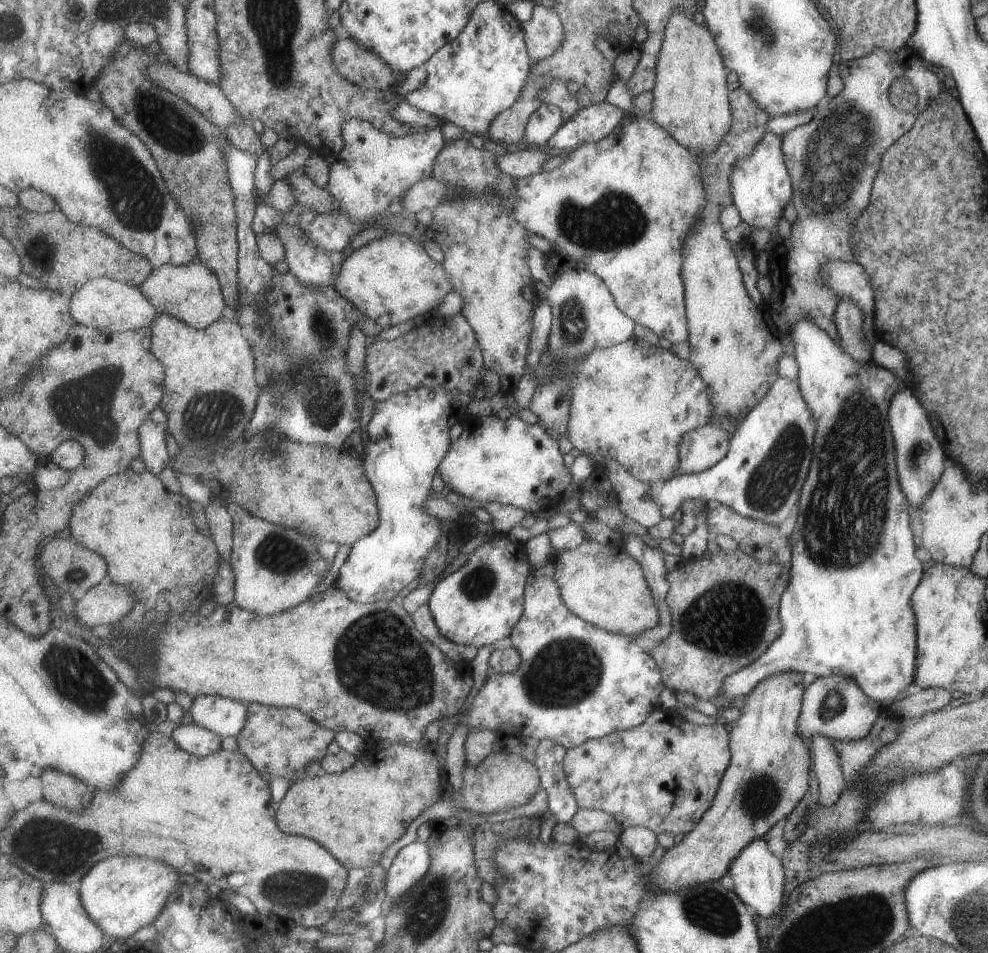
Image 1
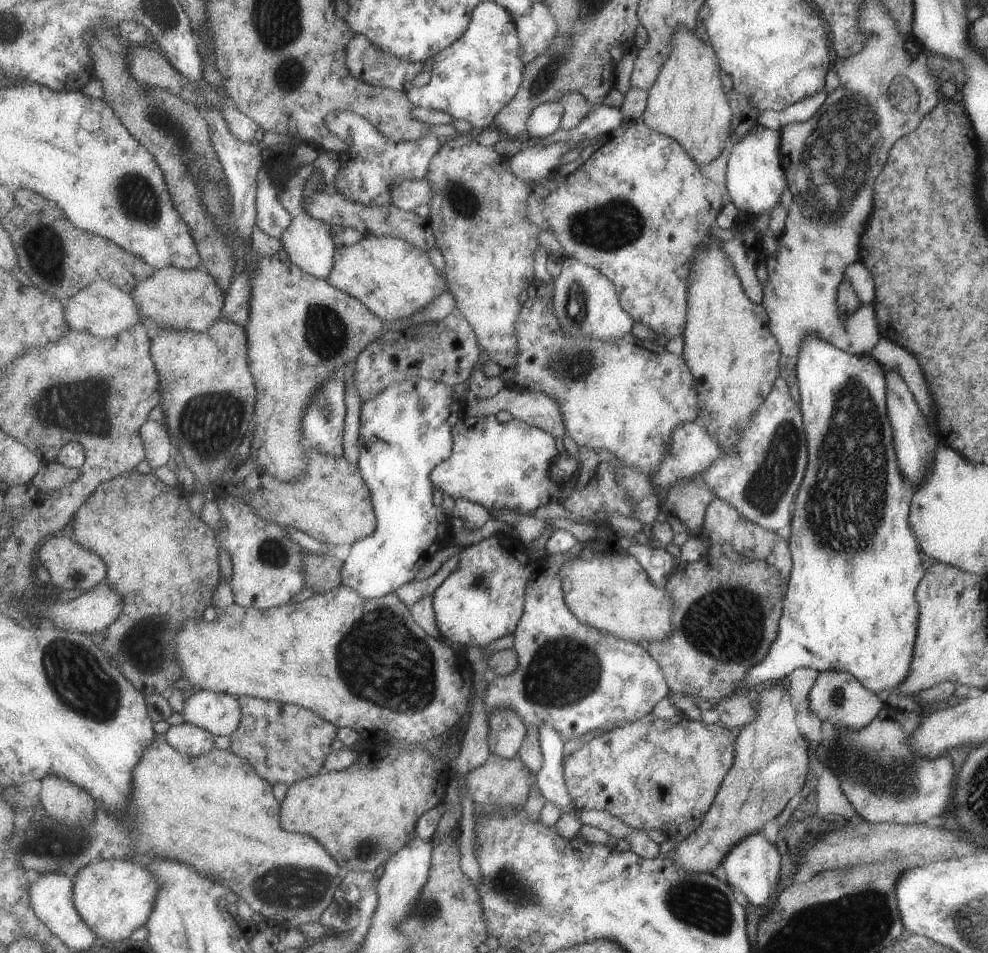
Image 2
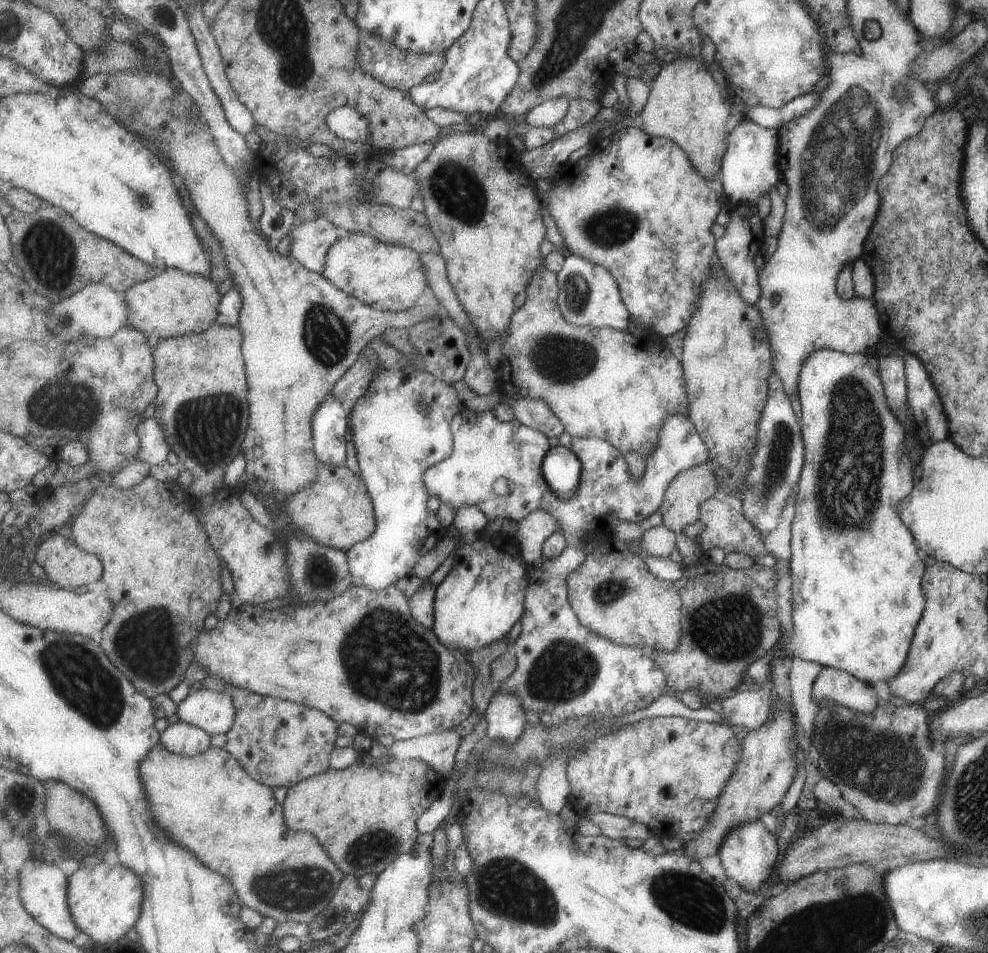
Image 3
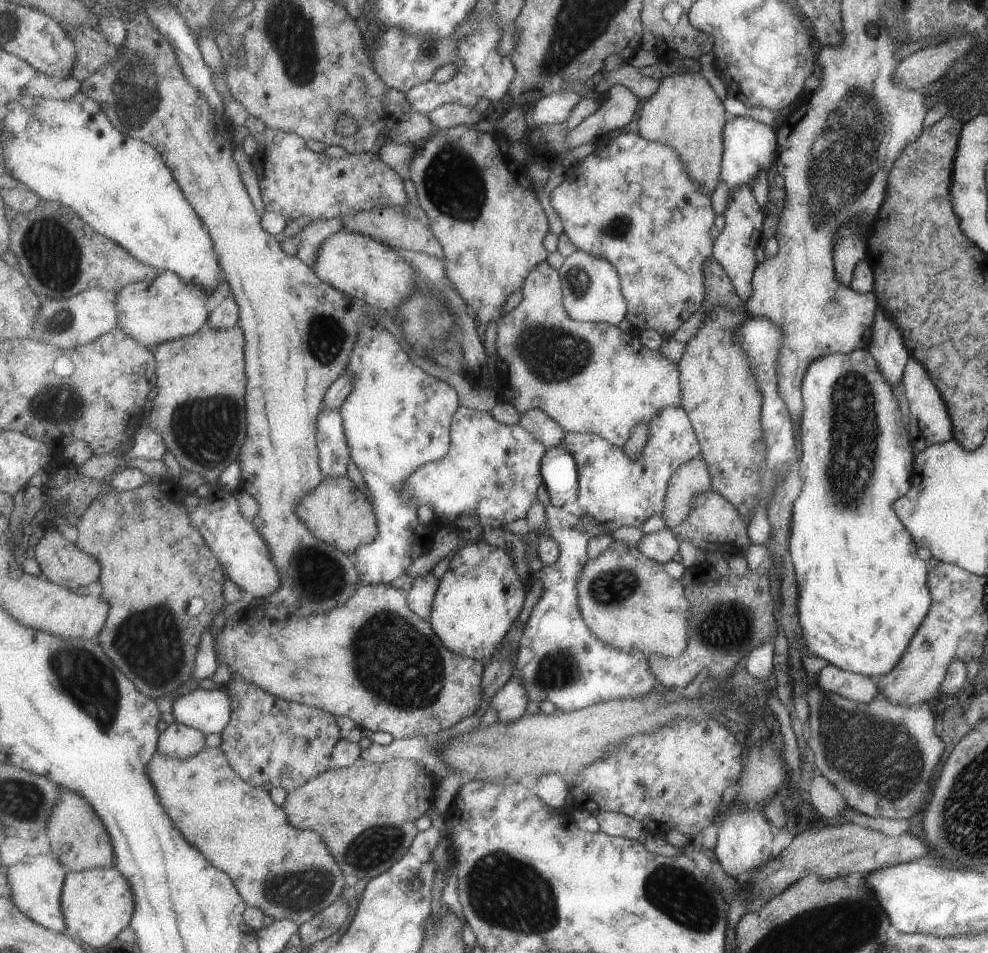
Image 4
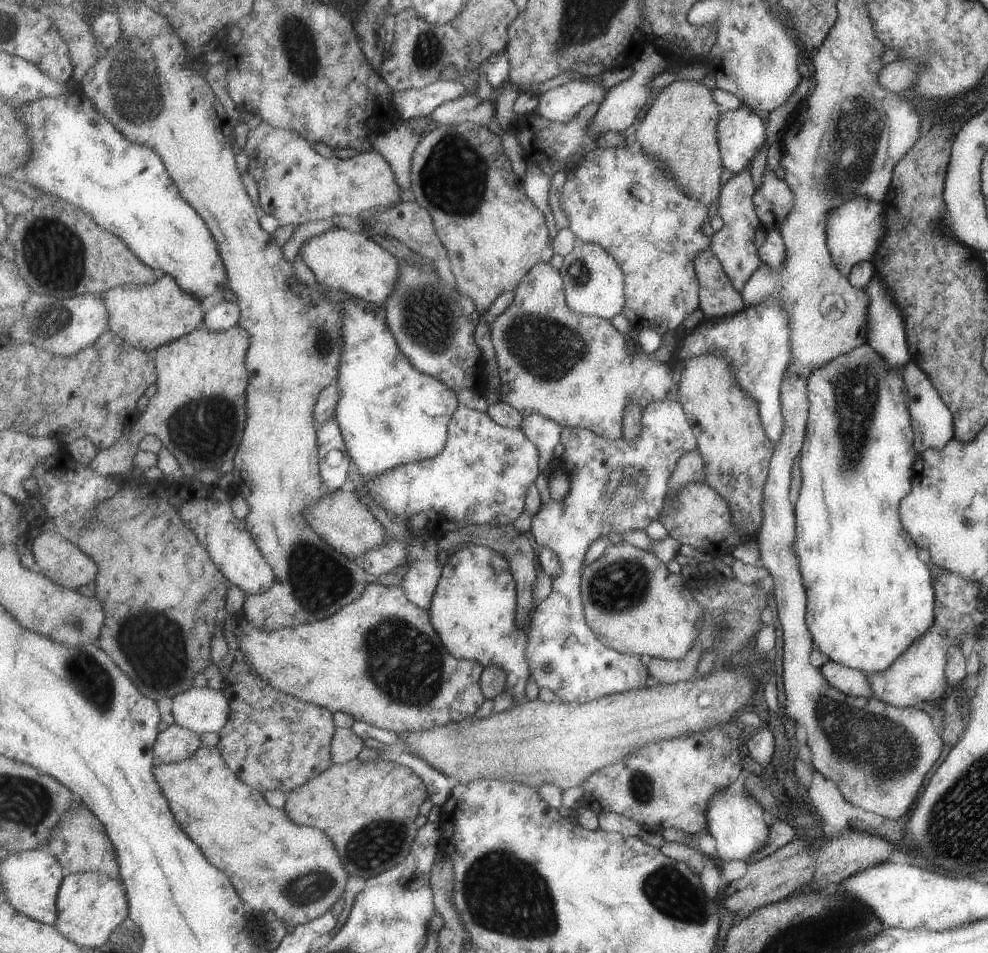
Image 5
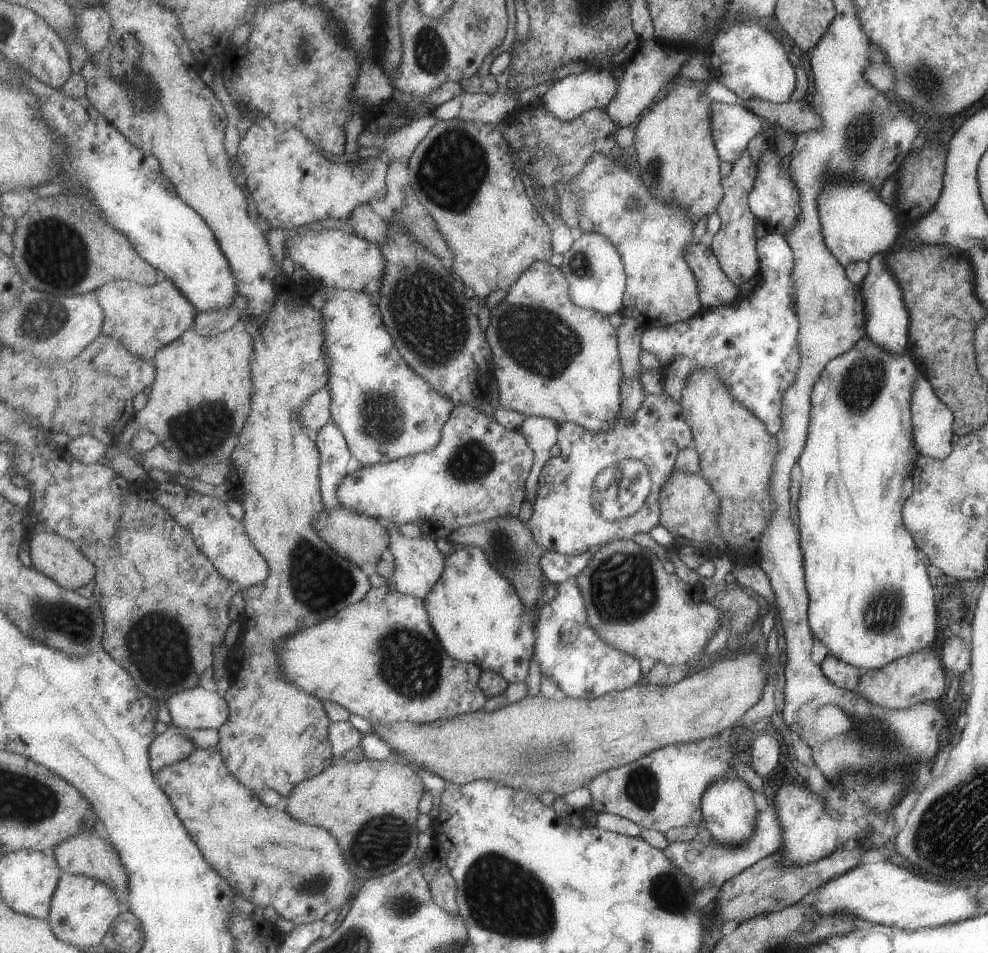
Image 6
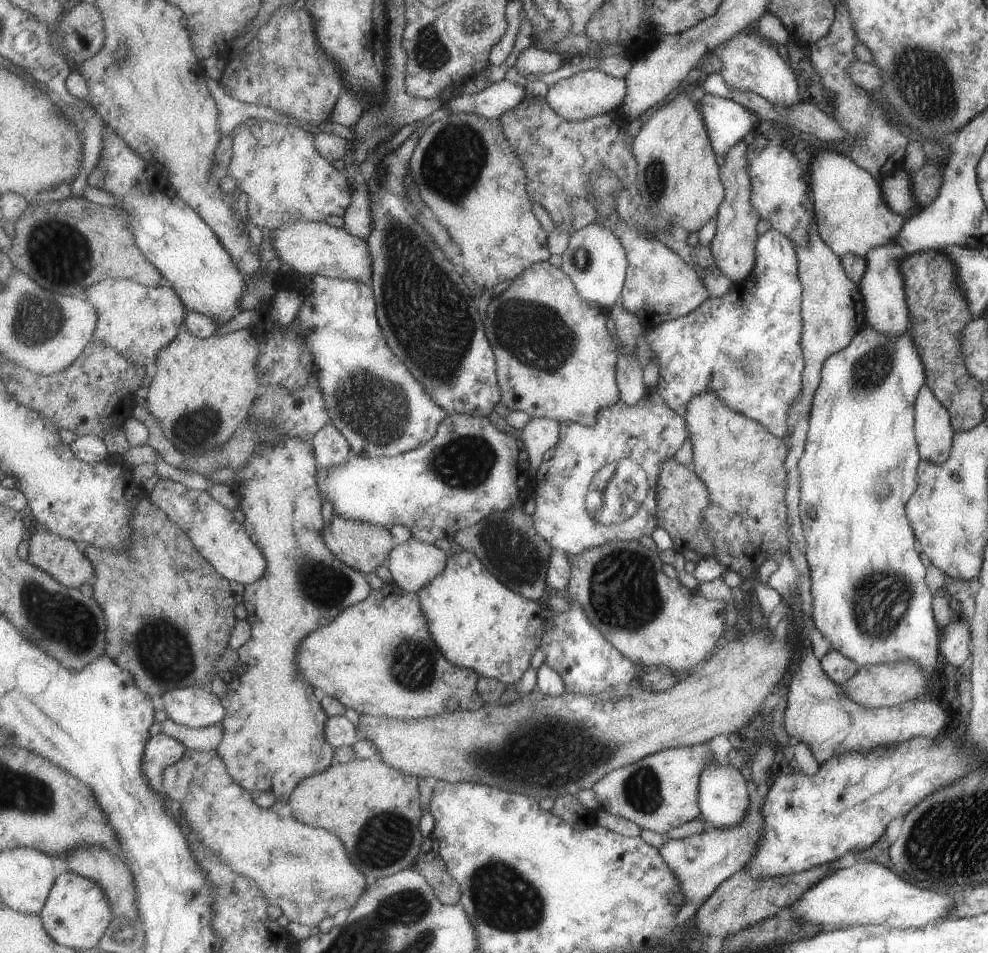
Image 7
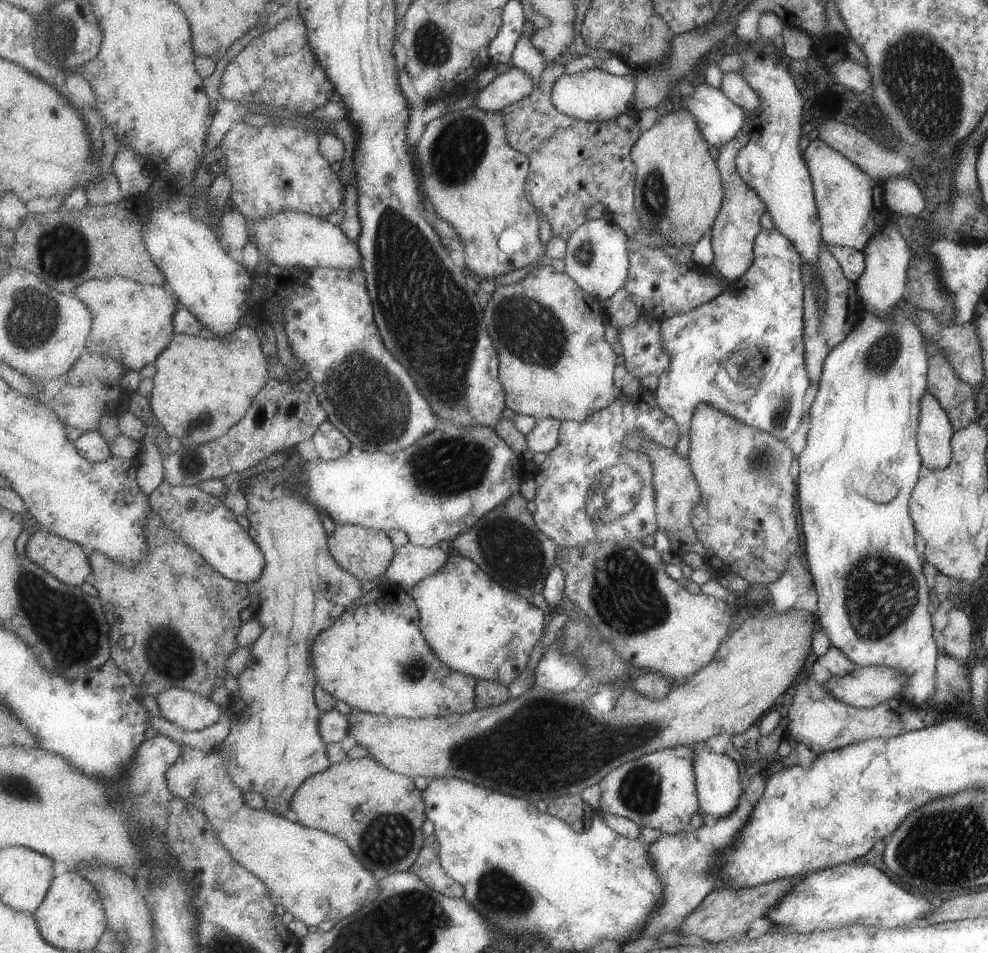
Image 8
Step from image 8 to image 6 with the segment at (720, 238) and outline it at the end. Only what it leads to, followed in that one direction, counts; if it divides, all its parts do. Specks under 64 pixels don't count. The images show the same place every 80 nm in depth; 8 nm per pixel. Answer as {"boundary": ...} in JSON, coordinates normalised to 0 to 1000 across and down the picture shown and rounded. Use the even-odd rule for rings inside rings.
{"boundary":[[[752,156],[747,167],[741,172],[740,180],[732,186],[733,207],[726,220],[731,229],[731,238],[720,254],[720,259],[729,273],[730,281],[745,301],[754,297],[754,294],[758,294],[766,285],[766,279],[768,279],[766,277],[767,264],[764,264],[764,241],[762,241],[765,227],[759,221],[756,210],[758,200],[763,195],[764,175],[756,157]]]}

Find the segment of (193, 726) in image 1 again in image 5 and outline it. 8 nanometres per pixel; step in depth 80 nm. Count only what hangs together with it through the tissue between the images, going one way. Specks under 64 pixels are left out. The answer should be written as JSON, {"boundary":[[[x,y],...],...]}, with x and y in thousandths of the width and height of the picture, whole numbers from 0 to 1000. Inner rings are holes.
{"boundary":[[[176,759],[161,769],[156,781],[156,791],[161,801],[180,801],[195,793],[203,783],[201,769]]]}

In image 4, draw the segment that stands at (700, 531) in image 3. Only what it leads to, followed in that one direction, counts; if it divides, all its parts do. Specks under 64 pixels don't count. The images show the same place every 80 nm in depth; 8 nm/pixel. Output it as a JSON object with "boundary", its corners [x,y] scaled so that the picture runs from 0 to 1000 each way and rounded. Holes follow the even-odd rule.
{"boundary":[[[720,513],[707,517],[702,523],[698,540],[685,554],[681,553],[680,557],[689,569],[697,568],[718,581],[727,578],[736,584],[741,581],[751,581],[755,573],[761,570],[755,552],[747,540],[744,530],[729,516]]]}

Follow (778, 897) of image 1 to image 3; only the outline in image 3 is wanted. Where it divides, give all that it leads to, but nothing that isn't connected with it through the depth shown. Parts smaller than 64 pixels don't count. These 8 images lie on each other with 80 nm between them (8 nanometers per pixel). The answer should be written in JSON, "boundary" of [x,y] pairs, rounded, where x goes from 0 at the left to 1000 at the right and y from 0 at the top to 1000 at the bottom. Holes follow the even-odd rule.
{"boundary":[[[769,859],[760,864],[744,868],[735,880],[731,884],[730,893],[727,898],[730,900],[732,913],[737,921],[742,921],[749,931],[756,936],[764,936],[770,927],[780,917],[787,905],[787,888],[785,877],[771,866]]]}

